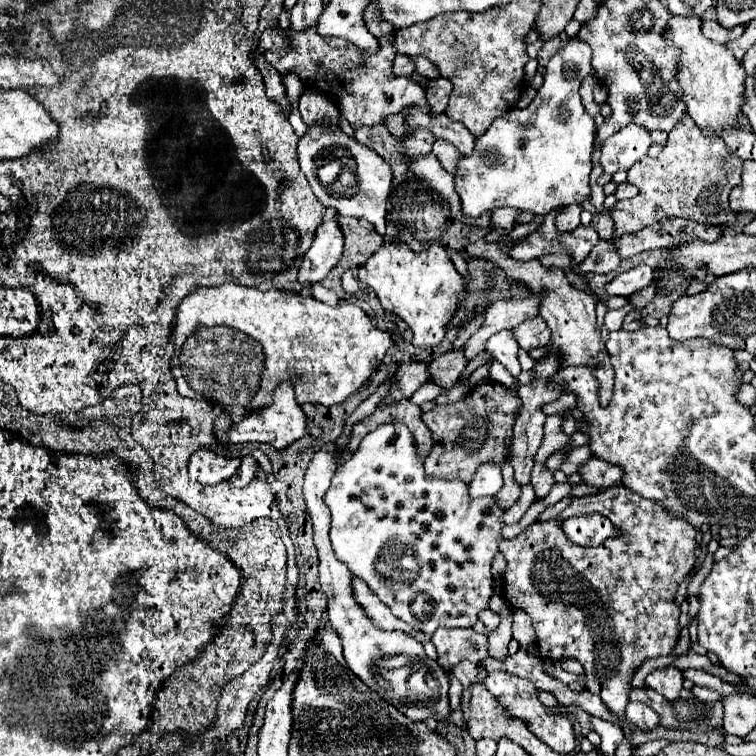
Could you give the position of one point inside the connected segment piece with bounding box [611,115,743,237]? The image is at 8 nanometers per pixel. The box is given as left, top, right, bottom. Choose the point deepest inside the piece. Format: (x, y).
(692, 177)

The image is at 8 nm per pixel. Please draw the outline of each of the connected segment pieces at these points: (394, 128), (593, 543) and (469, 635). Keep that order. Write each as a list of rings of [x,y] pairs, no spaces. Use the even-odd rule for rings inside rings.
[[[395,115],[395,117],[387,117],[387,129],[391,131],[391,135],[393,137],[399,137],[399,139],[403,139],[405,135],[405,117],[399,117],[399,115]]]
[[[599,513],[575,515],[563,521],[563,531],[569,541],[583,547],[597,547],[607,537],[617,537],[619,531],[609,519]]]
[[[439,627],[431,639],[437,647],[437,661],[441,667],[449,669],[459,661],[467,659],[479,663],[487,657],[487,637],[477,635],[473,629],[447,629]]]

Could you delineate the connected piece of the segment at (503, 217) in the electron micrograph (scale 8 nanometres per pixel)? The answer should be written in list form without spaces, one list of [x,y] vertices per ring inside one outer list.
[[[495,209],[493,211],[493,227],[503,229],[505,235],[513,229],[513,219],[519,215],[517,209]]]

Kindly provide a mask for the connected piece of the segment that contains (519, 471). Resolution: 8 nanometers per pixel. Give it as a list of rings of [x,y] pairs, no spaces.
[[[549,353],[549,357],[541,357],[535,361],[533,365],[533,381],[529,385],[523,385],[519,387],[519,399],[521,399],[521,411],[519,411],[519,417],[513,425],[513,445],[511,445],[511,457],[509,457],[509,463],[513,465],[515,469],[515,481],[523,487],[529,483],[531,479],[531,469],[533,469],[533,457],[537,453],[537,449],[541,447],[541,439],[543,439],[543,425],[545,425],[545,413],[541,411],[541,405],[557,399],[561,395],[559,389],[549,389],[547,387],[547,379],[549,375],[553,375],[557,369],[561,369],[561,361],[559,361],[559,353]]]

